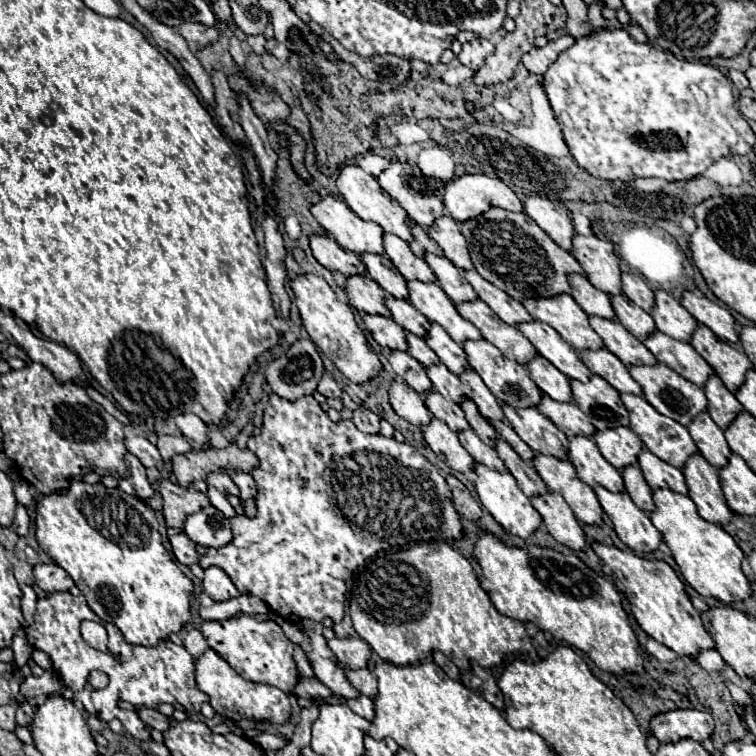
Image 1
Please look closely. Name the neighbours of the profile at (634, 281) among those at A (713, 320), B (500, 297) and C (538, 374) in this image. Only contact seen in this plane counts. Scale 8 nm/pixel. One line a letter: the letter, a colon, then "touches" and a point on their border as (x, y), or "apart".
A: apart
B: apart
C: apart

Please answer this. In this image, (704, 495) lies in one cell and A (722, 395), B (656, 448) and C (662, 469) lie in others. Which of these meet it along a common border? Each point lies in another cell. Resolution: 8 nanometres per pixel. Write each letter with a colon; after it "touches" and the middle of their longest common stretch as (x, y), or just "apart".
A: apart
B: touches (688, 459)
C: touches (685, 481)

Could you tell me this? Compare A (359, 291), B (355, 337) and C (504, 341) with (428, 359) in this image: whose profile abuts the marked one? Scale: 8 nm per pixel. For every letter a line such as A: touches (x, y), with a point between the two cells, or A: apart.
A: apart
B: apart
C: apart

